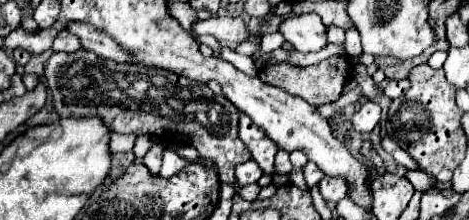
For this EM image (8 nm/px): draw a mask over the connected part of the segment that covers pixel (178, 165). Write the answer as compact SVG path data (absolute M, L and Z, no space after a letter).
M165 150L165 154L163 154L163 166L161 166L159 176L169 178L169 176L173 176L173 174L185 170L185 168L191 166L191 164L199 164L199 166L203 166L203 162L191 162L191 160L187 160L187 158L179 156L179 154L173 152L173 150Z

